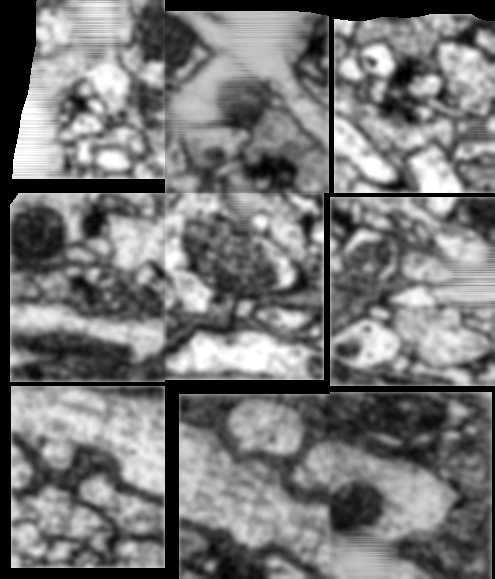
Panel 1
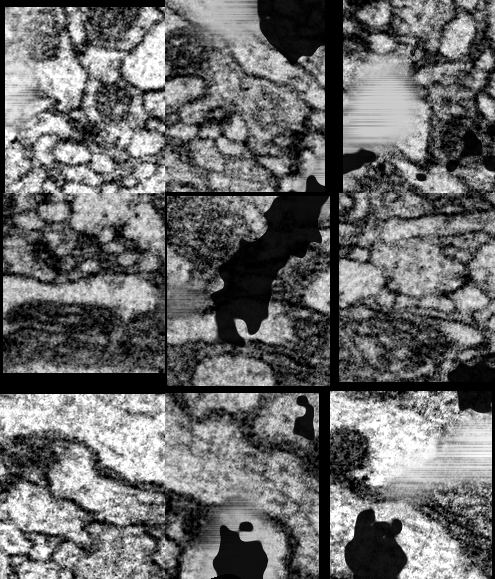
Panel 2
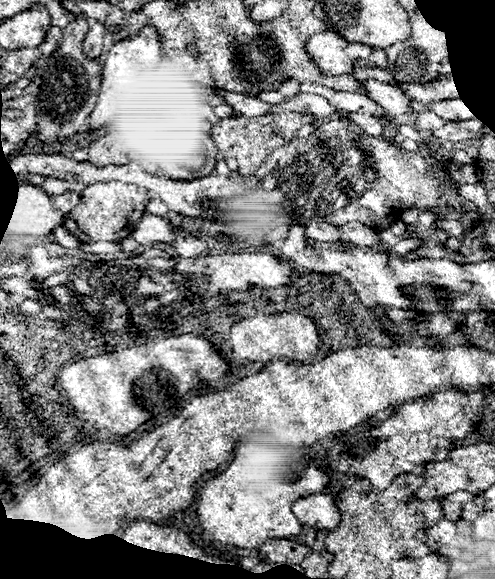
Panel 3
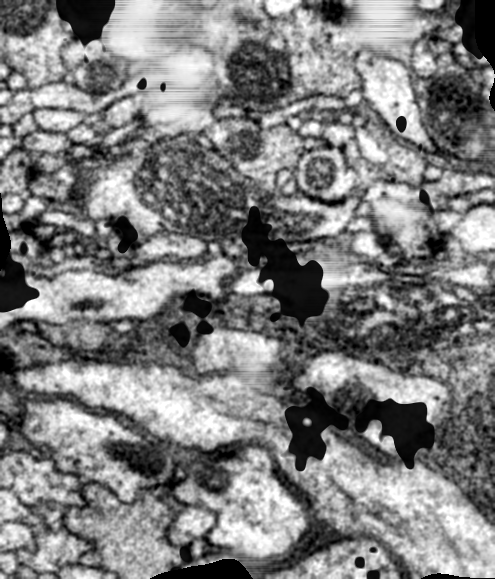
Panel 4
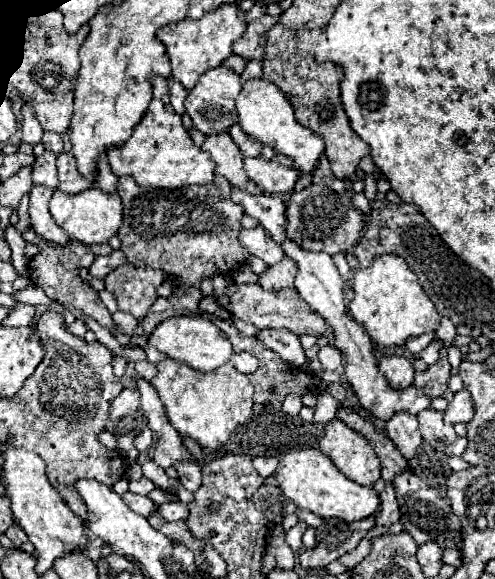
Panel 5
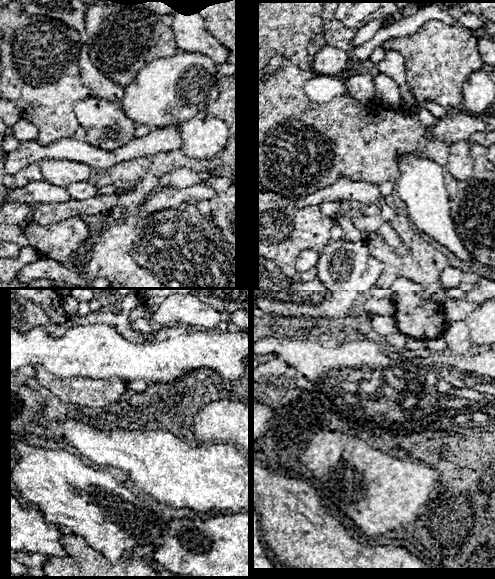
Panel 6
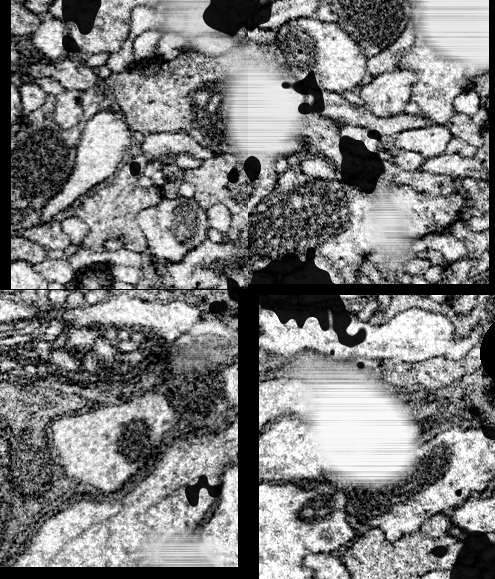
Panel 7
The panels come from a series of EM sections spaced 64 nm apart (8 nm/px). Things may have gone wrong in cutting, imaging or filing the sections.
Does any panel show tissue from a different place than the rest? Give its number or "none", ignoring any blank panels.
5

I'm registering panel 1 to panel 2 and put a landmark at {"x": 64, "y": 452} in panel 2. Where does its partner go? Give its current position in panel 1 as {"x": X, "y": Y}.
{"x": 88, "y": 458}

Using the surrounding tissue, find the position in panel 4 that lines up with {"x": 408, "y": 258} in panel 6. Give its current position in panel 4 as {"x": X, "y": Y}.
{"x": 384, "y": 164}

